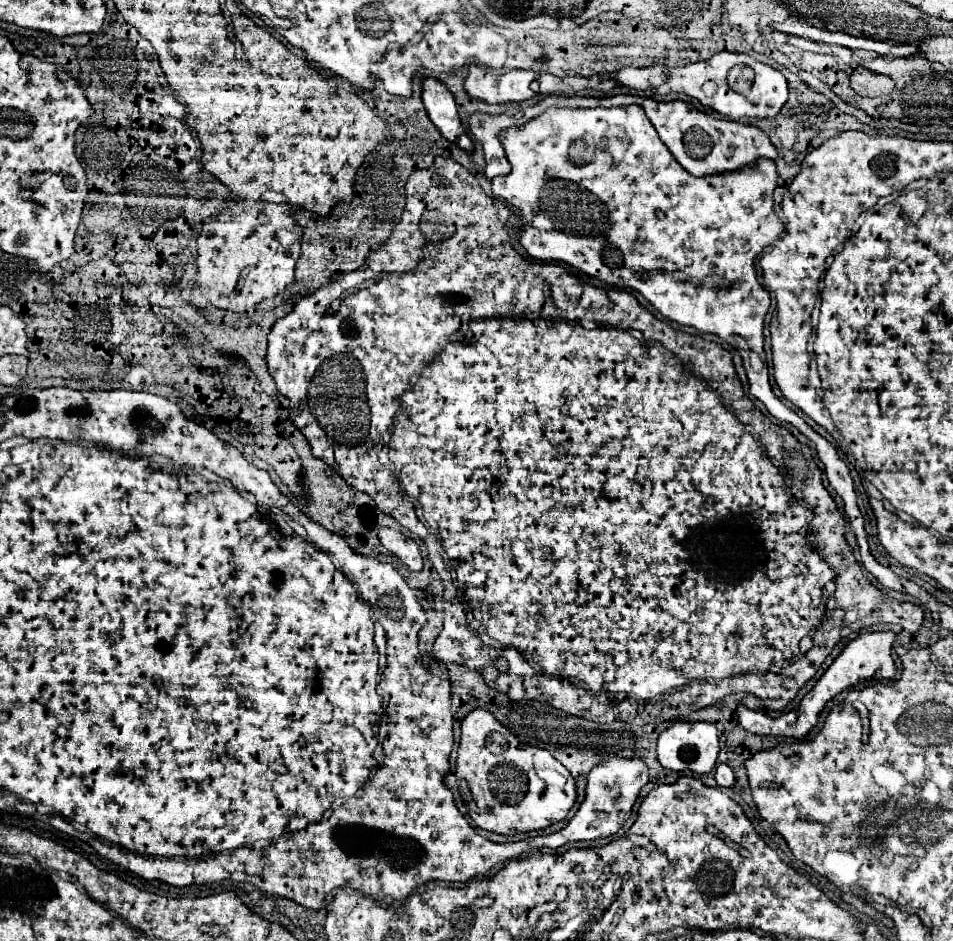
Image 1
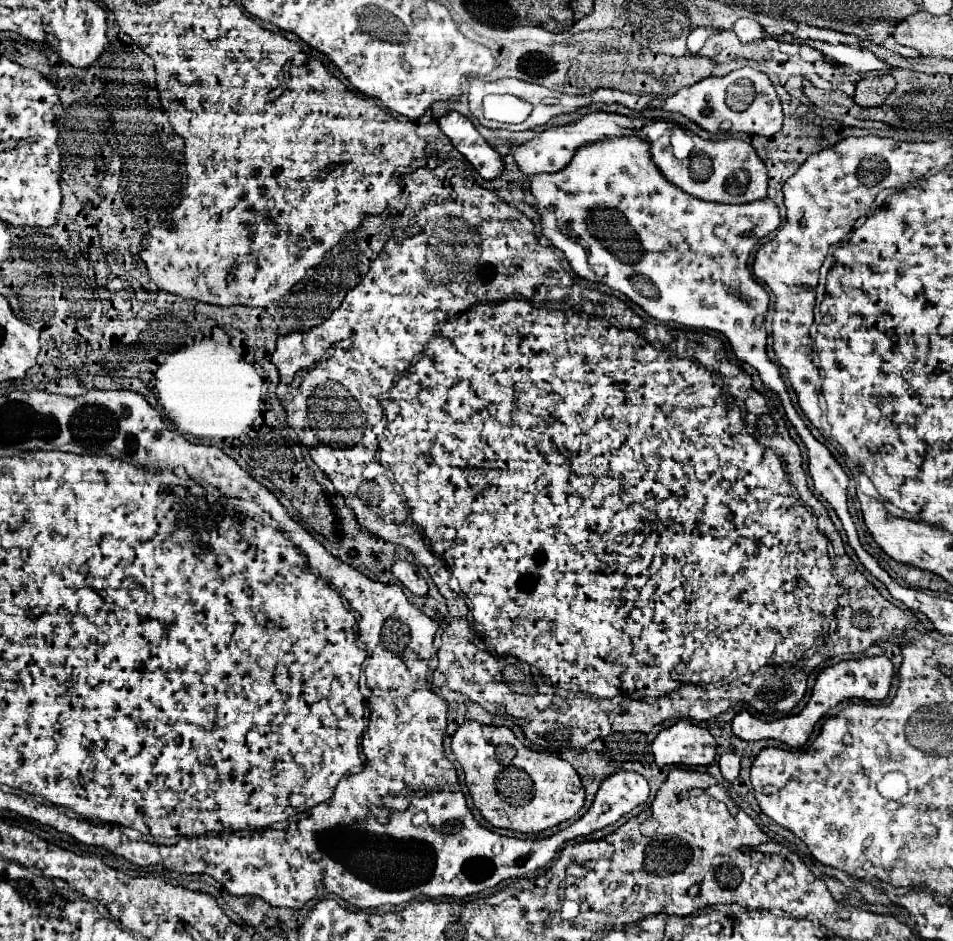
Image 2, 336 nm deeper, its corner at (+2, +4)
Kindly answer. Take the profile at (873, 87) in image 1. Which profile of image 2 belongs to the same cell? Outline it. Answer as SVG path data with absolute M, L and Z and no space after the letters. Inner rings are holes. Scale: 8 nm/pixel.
M876 76L876 78L864 78L856 84L854 102L860 106L880 106L888 98L888 94L894 90L896 80L894 76Z

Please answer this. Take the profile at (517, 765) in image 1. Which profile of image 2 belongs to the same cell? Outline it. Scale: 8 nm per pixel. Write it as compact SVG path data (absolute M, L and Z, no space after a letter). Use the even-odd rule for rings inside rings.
M466 720L458 726L456 734L452 736L452 752L464 768L465 783L474 800L474 806L496 828L538 834L552 826L558 826L564 820L574 818L574 814L584 804L584 786L580 784L576 770L554 754L534 752L528 746L520 744L520 740L508 726L488 726L474 720Z

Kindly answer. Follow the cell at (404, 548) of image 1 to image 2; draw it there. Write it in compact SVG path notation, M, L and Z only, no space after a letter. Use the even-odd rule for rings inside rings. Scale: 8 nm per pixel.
M396 560L392 566L392 574L396 576L396 580L400 580L402 586L406 586L408 590L412 590L418 596L424 596L428 592L428 584L426 580L418 574L416 566L408 560Z

